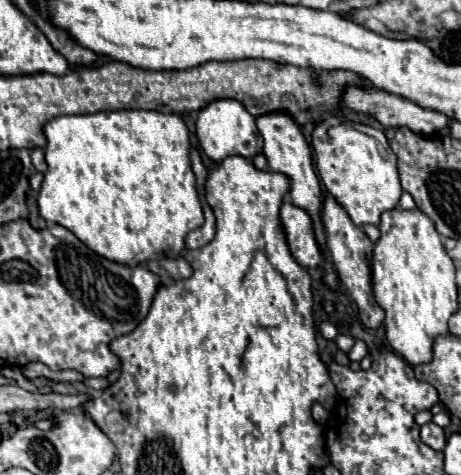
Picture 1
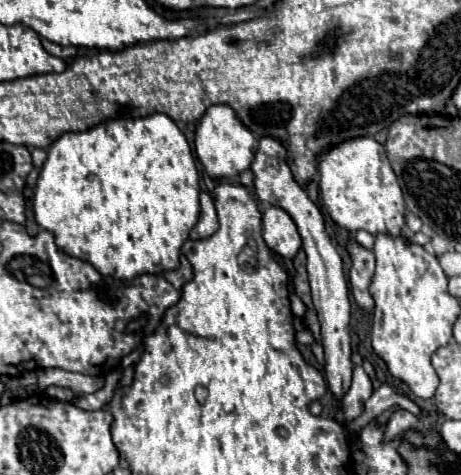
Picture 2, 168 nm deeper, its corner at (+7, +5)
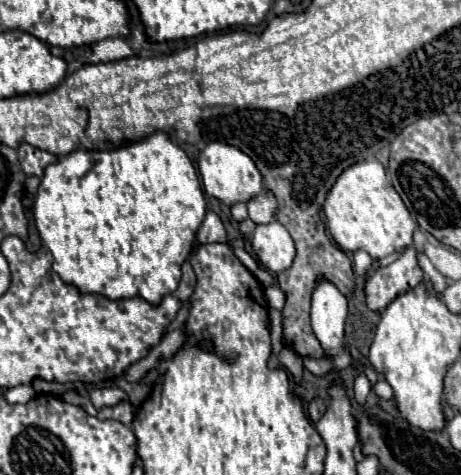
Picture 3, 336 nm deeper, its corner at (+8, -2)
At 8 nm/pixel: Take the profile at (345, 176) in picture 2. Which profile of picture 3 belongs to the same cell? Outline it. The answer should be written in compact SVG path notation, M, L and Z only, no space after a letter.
M368 159L348 167L330 189L323 212L330 235L344 253L364 249L372 259L378 261L386 255L402 253L412 243L416 223L396 189L390 185L378 159Z

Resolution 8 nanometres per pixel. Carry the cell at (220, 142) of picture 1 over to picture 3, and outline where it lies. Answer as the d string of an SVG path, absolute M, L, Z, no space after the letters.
M218 141L208 143L204 147L204 151L200 153L198 169L200 169L200 177L202 177L206 193L216 197L224 205L232 207L236 203L248 203L250 199L258 197L264 191L262 175L258 173L254 161L248 155L244 155L240 149L232 147L232 145L222 145Z

